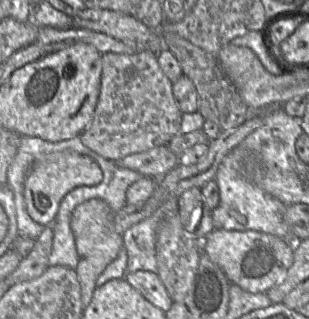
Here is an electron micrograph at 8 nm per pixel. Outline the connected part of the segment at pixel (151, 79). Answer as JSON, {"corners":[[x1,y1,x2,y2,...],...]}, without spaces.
{"corners":[[142,51,132,55,101,54,100,92,91,122,80,135,84,146,111,161,167,145,179,133,182,112,172,92,172,82,162,72,156,54]]}

